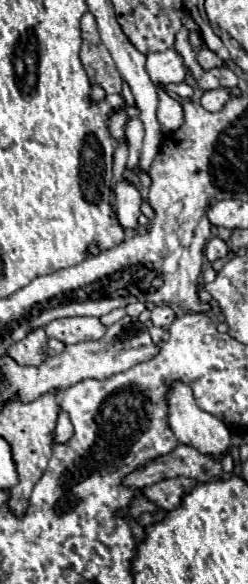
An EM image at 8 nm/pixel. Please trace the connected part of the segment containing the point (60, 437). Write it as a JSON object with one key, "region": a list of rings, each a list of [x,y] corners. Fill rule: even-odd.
{"region":[[[61,411],[57,419],[57,427],[55,427],[55,443],[65,443],[69,437],[71,437],[71,421]]]}

